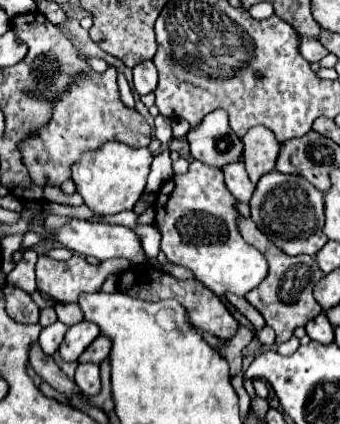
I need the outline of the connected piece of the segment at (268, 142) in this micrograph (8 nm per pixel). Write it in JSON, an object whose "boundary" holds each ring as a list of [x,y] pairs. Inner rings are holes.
{"boundary":[[[252,127],[252,131],[244,135],[242,143],[244,143],[242,159],[246,163],[246,171],[250,175],[250,181],[256,183],[262,175],[274,169],[280,143],[274,139],[272,131],[268,131],[266,127]]]}

